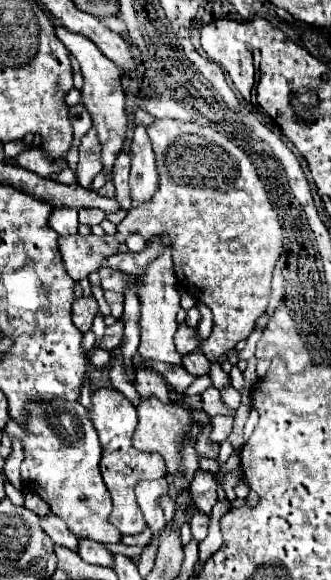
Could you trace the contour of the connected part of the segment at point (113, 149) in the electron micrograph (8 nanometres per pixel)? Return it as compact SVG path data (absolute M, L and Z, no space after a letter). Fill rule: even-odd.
M56 27L56 35L58 39L66 45L66 49L78 59L82 75L84 75L84 87L82 87L82 103L86 105L90 117L92 117L92 125L98 131L98 139L102 143L102 171L106 173L108 181L112 179L112 167L116 157L122 153L122 145L126 139L126 131L128 131L128 117L126 117L126 93L122 89L122 69L116 67L116 63L112 63L102 51L98 51L98 47L72 31L66 31L66 27Z

